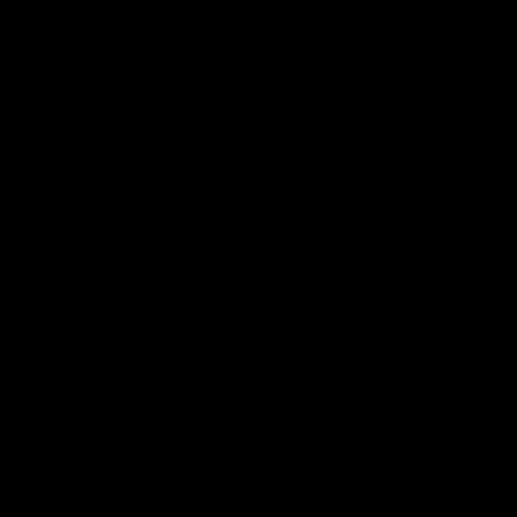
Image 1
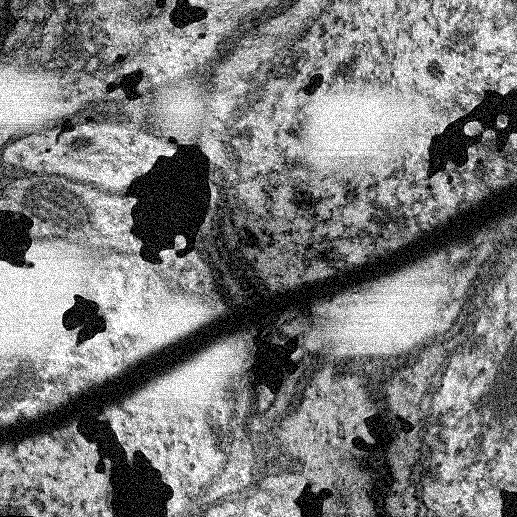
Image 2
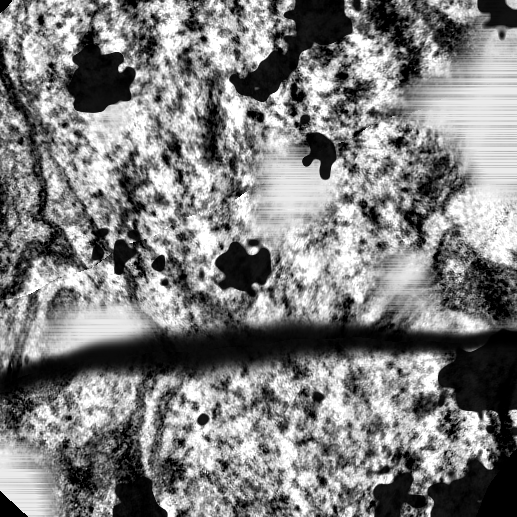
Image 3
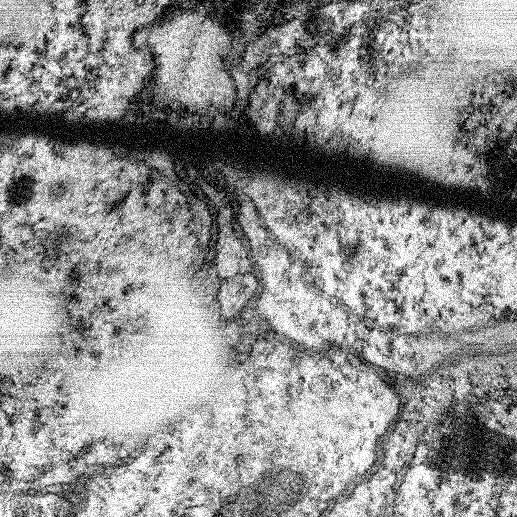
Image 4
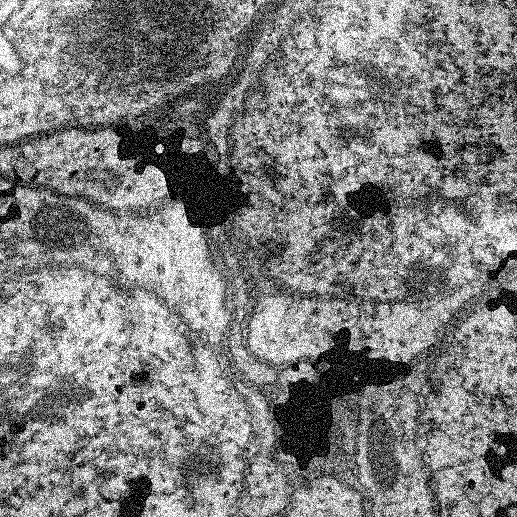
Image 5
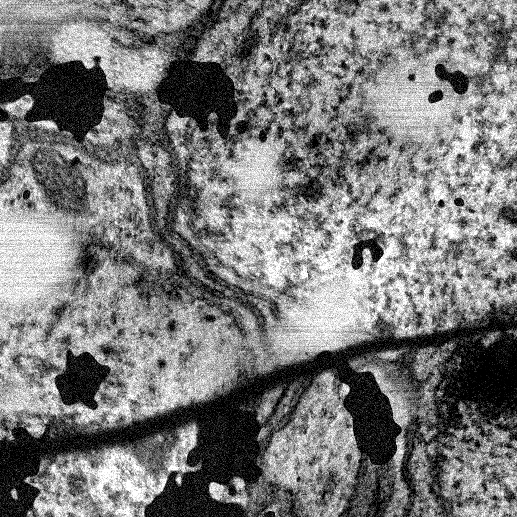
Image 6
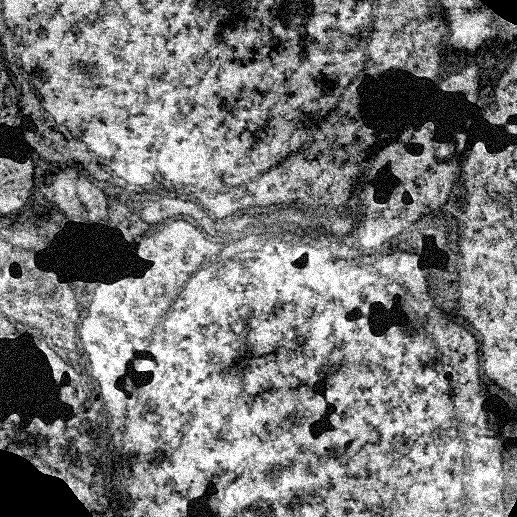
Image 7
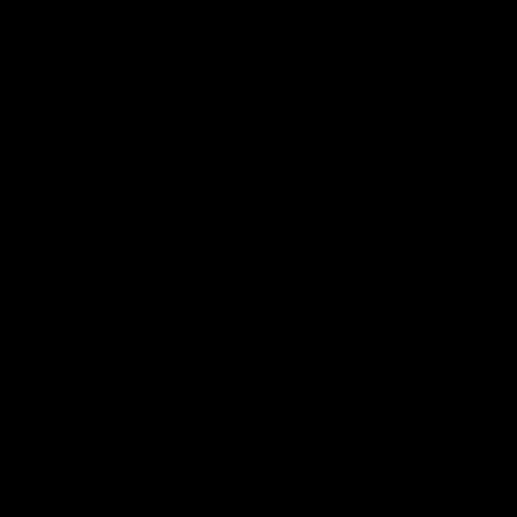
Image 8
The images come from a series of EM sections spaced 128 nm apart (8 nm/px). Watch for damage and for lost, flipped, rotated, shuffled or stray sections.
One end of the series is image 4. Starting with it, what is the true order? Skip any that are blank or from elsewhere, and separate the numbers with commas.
4, 3, 6, 2, 7, 5

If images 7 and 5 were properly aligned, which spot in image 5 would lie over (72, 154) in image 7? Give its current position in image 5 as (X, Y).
(258, 460)

